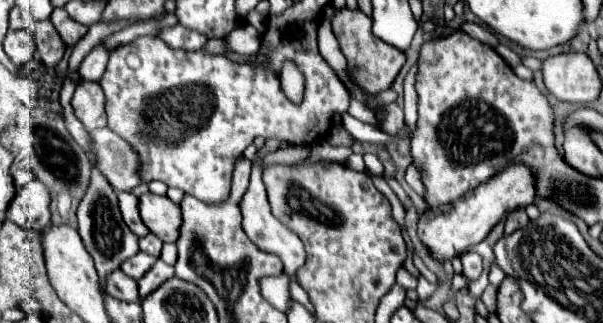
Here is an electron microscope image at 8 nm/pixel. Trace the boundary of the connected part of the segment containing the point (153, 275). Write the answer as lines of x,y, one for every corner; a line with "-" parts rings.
156,260
156,264
138,280
138,292
140,292
140,298
148,296
152,290
156,290
164,280
172,278
174,276
174,268
164,264
162,260

